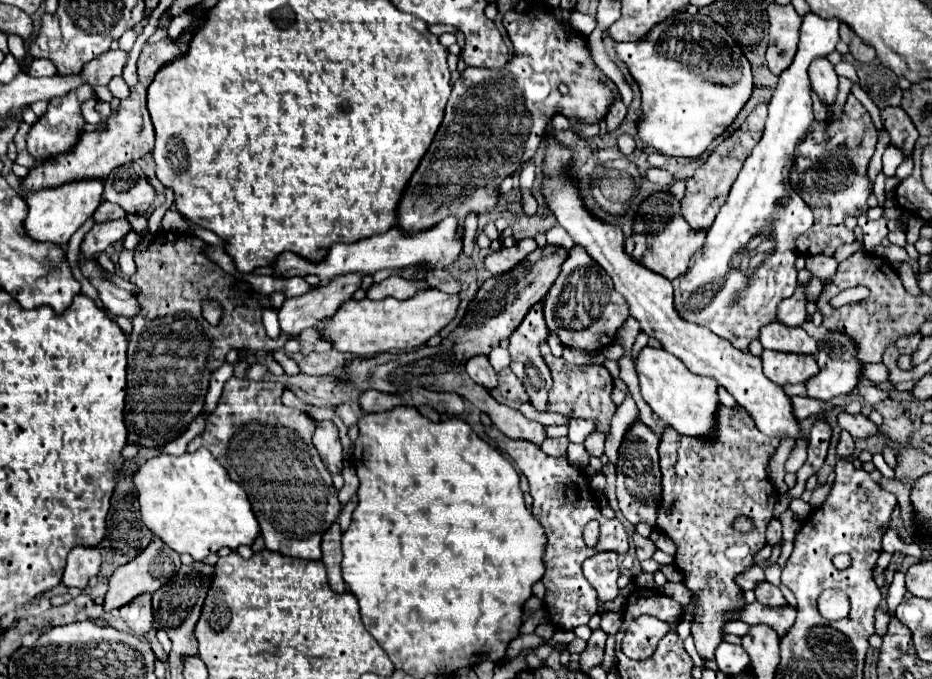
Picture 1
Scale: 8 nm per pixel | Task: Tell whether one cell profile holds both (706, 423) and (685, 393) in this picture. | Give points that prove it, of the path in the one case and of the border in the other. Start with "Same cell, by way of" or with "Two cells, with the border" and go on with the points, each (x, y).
Same cell, by way of (694, 408)

